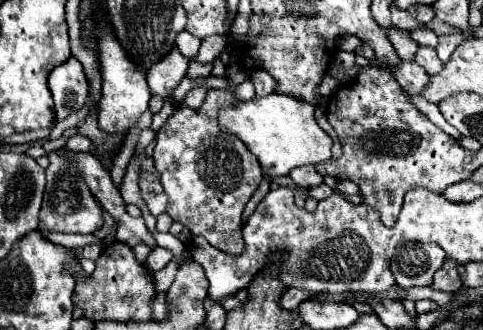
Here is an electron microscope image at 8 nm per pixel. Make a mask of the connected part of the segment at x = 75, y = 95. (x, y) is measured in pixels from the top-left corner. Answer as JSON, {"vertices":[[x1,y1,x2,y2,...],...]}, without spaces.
{"vertices":[[69,57,49,73,49,89,55,101,55,117,59,121,79,111,89,95,83,65,75,57]]}

